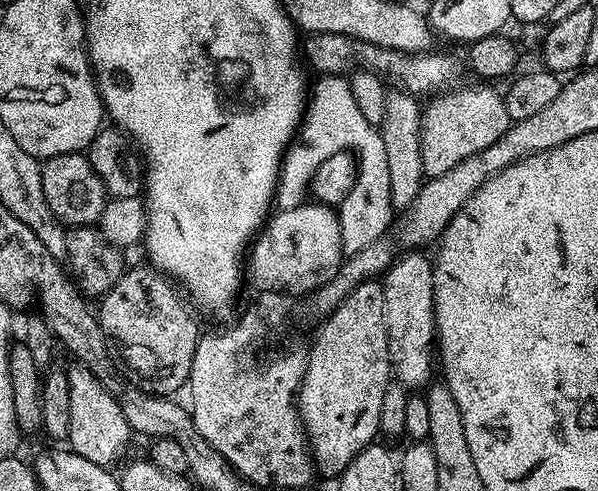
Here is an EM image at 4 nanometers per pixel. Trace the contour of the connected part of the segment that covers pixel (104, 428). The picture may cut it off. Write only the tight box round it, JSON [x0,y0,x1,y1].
[66,365,133,464]

